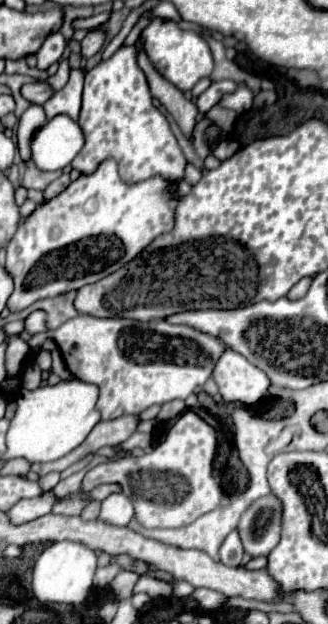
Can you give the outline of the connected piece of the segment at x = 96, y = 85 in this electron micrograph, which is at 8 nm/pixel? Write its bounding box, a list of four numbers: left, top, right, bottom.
[71,45,187,183]

